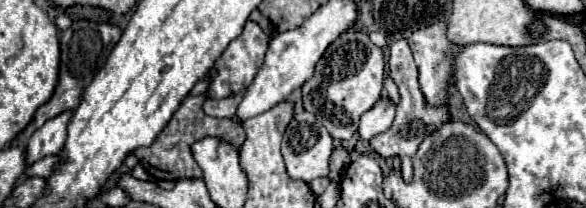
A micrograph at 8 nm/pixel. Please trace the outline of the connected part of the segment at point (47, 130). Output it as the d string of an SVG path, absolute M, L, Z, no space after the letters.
M74 110L60 112L58 116L46 120L46 124L30 136L28 146L26 146L26 162L28 164L62 150L62 146L66 142L66 124L70 122L72 114L74 114Z

